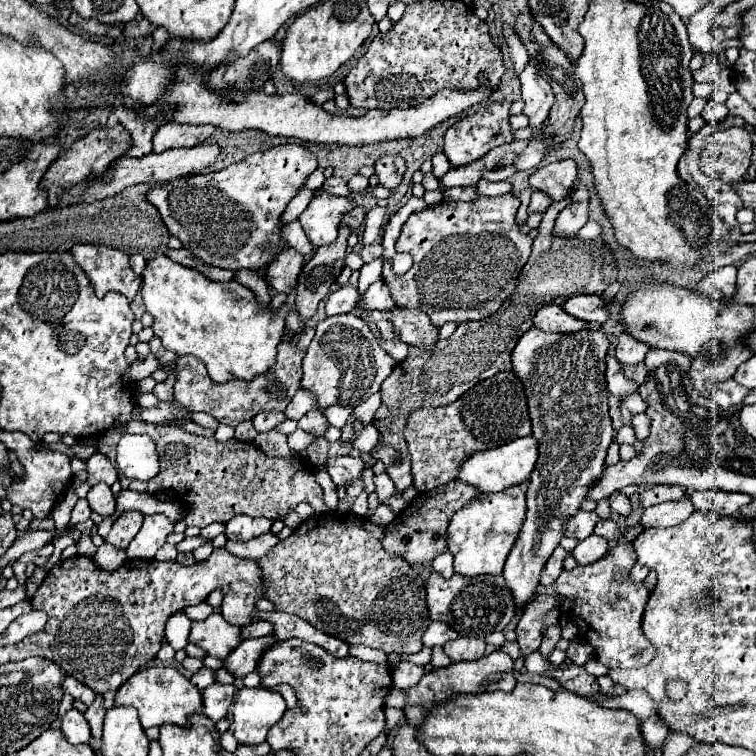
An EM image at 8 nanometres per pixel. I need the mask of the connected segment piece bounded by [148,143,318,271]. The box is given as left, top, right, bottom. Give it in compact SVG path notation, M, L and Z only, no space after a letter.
M278 145L264 153L254 153L240 163L234 163L222 171L222 175L194 175L178 179L178 187L172 183L164 187L156 187L148 193L148 201L156 205L166 223L168 231L182 241L186 249L190 249L198 259L212 267L220 269L266 269L274 257L288 245L282 239L282 213L290 199L298 193L298 189L306 183L308 175L318 167L316 155L304 145Z

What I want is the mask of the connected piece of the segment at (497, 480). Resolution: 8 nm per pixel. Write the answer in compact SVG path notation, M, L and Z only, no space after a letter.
M528 435L528 437L522 437L518 441L510 441L506 445L468 455L458 467L458 479L464 481L466 485L476 487L482 493L498 493L510 485L524 483L534 469L536 457L538 457L538 447L534 443L534 437Z

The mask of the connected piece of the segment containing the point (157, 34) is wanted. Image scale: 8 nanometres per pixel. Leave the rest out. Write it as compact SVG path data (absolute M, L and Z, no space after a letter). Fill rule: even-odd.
M156 27L154 33L152 33L152 37L154 37L154 47L152 49L154 49L154 53L160 53L170 35L168 35L168 31L164 27Z

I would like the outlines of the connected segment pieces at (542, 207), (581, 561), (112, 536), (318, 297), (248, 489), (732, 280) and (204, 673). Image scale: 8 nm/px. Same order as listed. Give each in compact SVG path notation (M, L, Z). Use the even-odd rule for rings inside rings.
M534 191L534 193L532 193L532 199L530 199L530 205L528 205L528 211L530 211L530 213L544 213L550 205L552 205L550 197L546 197L544 193Z
M590 535L576 545L572 555L578 561L578 565L590 565L590 563L598 561L600 557L604 557L606 551L608 551L608 541L604 537Z
M124 511L112 525L110 533L108 533L108 543L118 547L118 549L126 549L128 543L134 539L134 535L140 529L142 523L142 513L140 511Z
M342 225L338 239L330 245L322 245L314 253L314 257L310 257L304 263L302 273L298 277L296 303L294 303L302 323L316 313L318 303L328 295L330 285L336 281L336 277L344 269L348 237L350 237L350 227Z
M130 421L126 433L148 433L160 451L160 473L150 481L128 479L118 471L122 489L140 491L140 493L156 493L160 489L174 489L180 499L184 499L192 511L186 517L188 525L206 527L214 521L228 523L234 515L250 515L250 517L268 517L272 521L280 519L288 509L296 509L300 501L306 501L316 513L326 513L322 489L316 485L314 475L302 461L288 463L286 459L276 459L264 455L253 442L230 439L226 443L218 443L214 437L198 437L180 427L164 427L150 425L144 421Z
M728 265L728 267L722 267L718 271L712 271L710 281L714 287L718 287L724 293L726 299L730 299L734 295L734 289L736 289L736 267Z
M202 667L202 671L198 671L196 675L192 675L192 679L190 679L198 689L204 689L204 687L208 687L208 685L212 685L212 683L216 683L216 671L210 671L210 669L206 669L206 667Z

